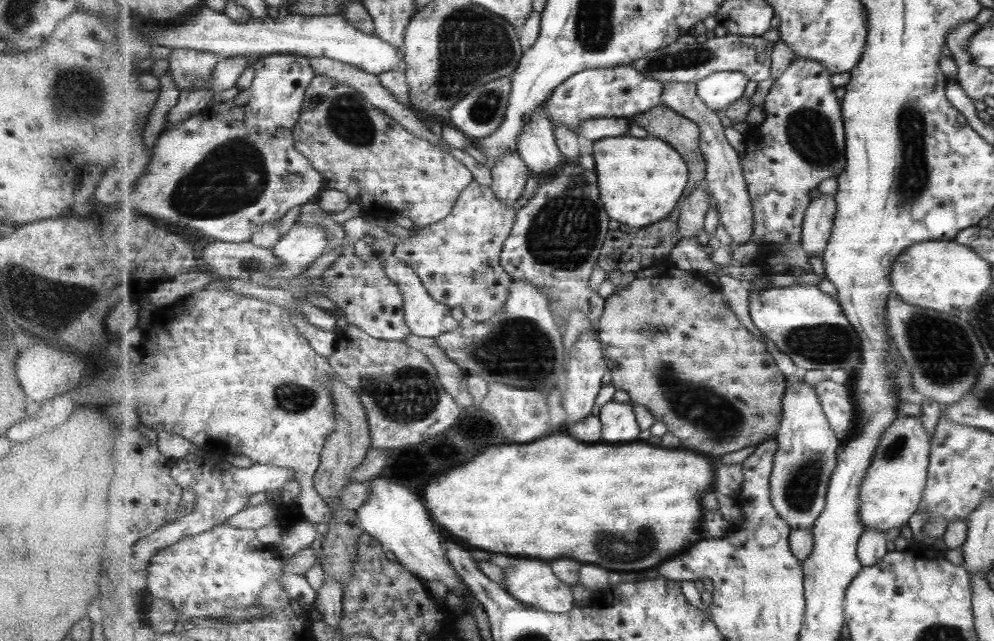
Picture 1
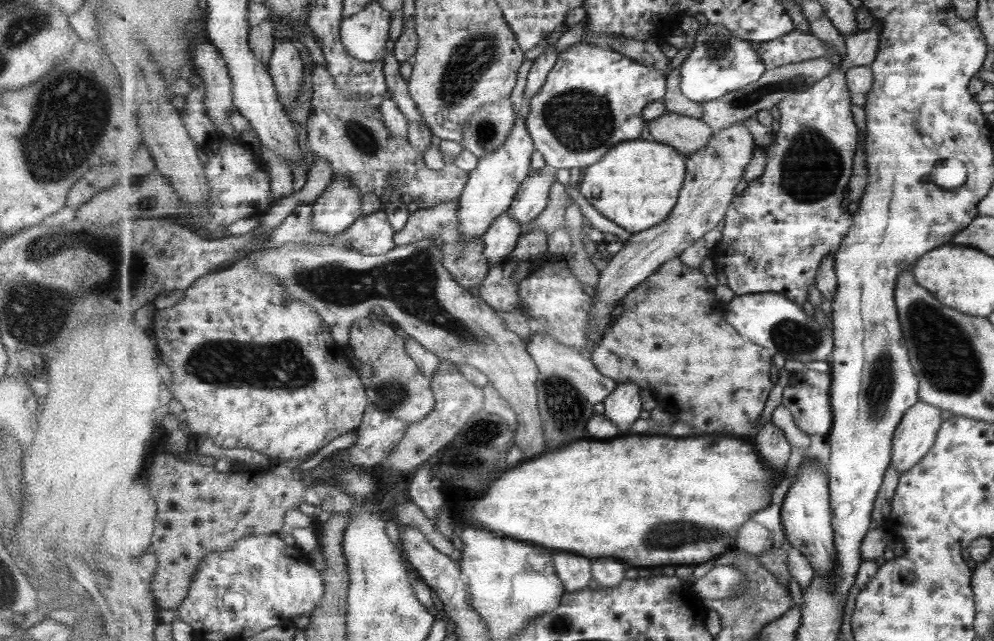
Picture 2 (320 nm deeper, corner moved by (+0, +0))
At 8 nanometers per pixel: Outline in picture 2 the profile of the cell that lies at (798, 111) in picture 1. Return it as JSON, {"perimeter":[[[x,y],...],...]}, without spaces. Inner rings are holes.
{"perimeter":[[[875,22],[868,31],[860,32],[858,37],[853,36],[853,34],[850,36],[844,36],[845,58],[842,58],[840,62],[841,65],[835,65],[831,74],[826,76],[823,80],[817,81],[813,85],[813,88],[806,89],[799,93],[790,94],[777,105],[782,118],[778,122],[780,128],[776,130],[775,140],[769,147],[767,147],[767,149],[765,149],[765,153],[767,154],[765,171],[760,177],[749,182],[748,186],[740,194],[736,195],[734,203],[729,207],[726,214],[722,238],[719,241],[719,244],[717,244],[712,250],[716,269],[722,271],[726,275],[727,285],[734,292],[735,296],[777,292],[781,293],[783,296],[789,297],[789,300],[796,301],[800,306],[803,306],[803,304],[809,300],[809,288],[811,288],[811,286],[816,286],[817,284],[821,263],[823,263],[827,257],[835,258],[841,245],[844,244],[847,235],[853,228],[853,214],[849,213],[848,210],[845,210],[844,205],[846,199],[845,192],[847,192],[847,186],[851,184],[851,178],[853,178],[855,150],[857,150],[857,146],[859,146],[859,130],[857,130],[857,124],[855,124],[855,118],[853,117],[853,112],[851,112],[851,92],[848,89],[848,80],[846,79],[846,76],[849,68],[853,65],[871,66],[875,63],[875,60],[877,60],[877,54],[879,53],[883,31],[883,24],[881,24],[881,22]]]}

